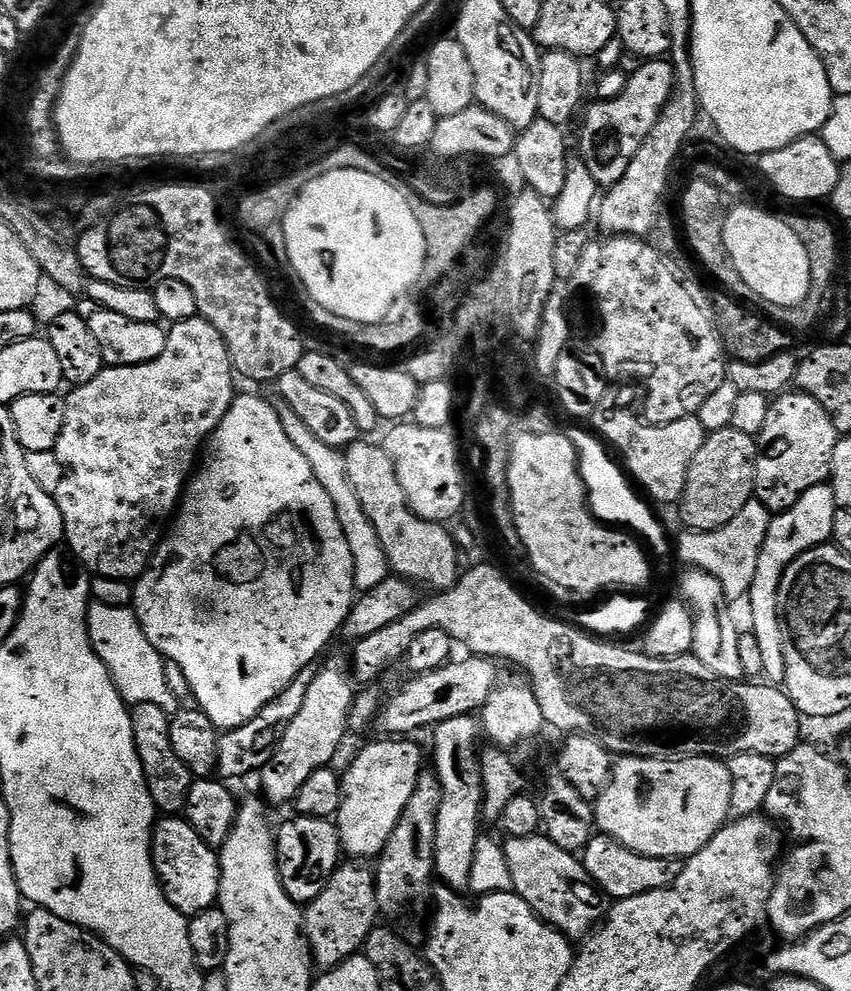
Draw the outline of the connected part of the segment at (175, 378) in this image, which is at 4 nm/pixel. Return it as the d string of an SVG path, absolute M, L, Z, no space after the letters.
M199 314L189 320L177 320L167 329L167 334L166 350L162 350L162 354L158 354L158 358L145 364L135 364L135 366L118 366L117 368L105 366L99 374L90 378L90 382L73 387L72 393L66 396L64 400L62 434L58 438L54 451L64 463L65 469L62 482L54 495L62 514L62 522L64 523L63 543L68 544L69 549L67 548L67 551L96 578L104 577L132 582L143 576L145 568L148 567L152 557L156 555L161 539L177 511L185 487L193 475L194 465L197 463L198 453L201 451L202 445L211 437L212 431L219 426L222 418L226 418L233 400L238 395L237 377L234 375L228 347L222 334L218 334L218 330L214 330L210 321L205 320Z

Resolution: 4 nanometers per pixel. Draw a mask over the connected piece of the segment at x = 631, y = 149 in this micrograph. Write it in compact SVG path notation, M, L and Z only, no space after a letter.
M648 58L641 64L644 65L636 73L633 71L629 75L626 90L622 90L618 98L597 99L596 104L589 103L583 109L582 119L579 121L579 159L584 161L586 168L593 174L594 182L604 190L611 188L618 178L622 178L624 167L634 158L634 154L638 154L642 142L646 142L650 130L654 130L662 110L676 91L676 71L667 59Z

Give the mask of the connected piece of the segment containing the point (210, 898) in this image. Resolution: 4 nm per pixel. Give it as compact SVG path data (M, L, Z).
M172 814L157 823L152 834L152 861L156 867L156 877L164 889L166 898L179 912L191 918L213 907L220 899L220 858L217 849L212 848L188 824L187 819Z

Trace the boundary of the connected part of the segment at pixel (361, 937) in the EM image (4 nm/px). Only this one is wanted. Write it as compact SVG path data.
M360 862L341 863L328 880L326 890L303 909L304 937L312 950L315 967L336 968L363 949L366 938L377 927L376 878L371 867Z

